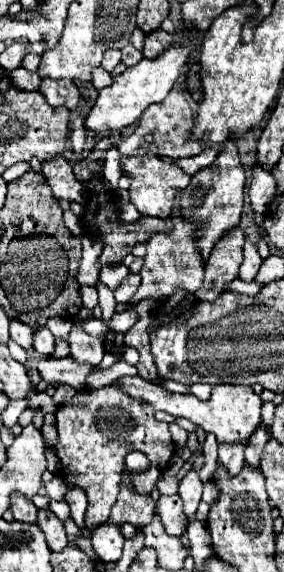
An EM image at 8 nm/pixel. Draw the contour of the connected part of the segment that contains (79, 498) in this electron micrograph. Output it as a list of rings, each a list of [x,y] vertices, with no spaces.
[[[76,486],[72,487],[66,493],[65,500],[70,507],[72,519],[78,527],[85,528],[84,517],[88,506],[85,492]]]

